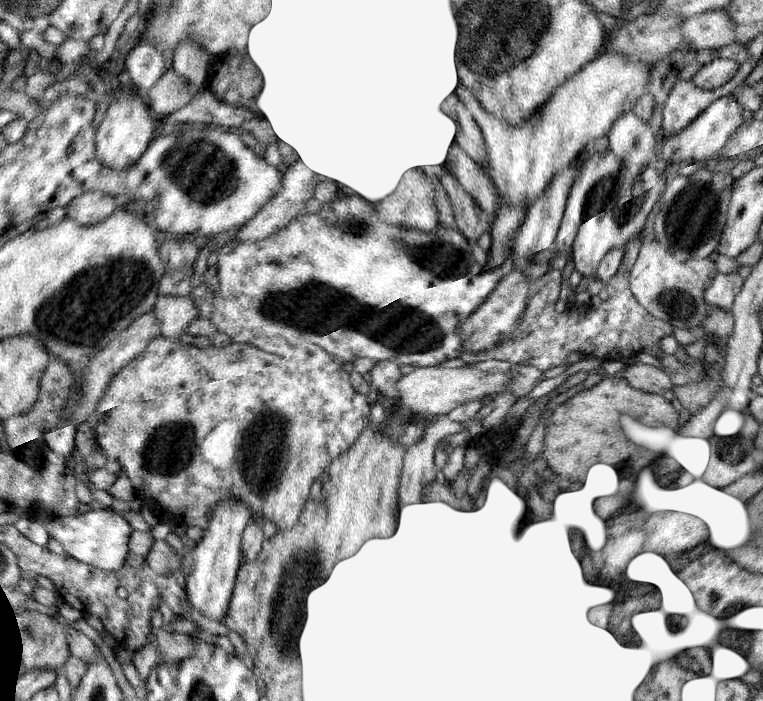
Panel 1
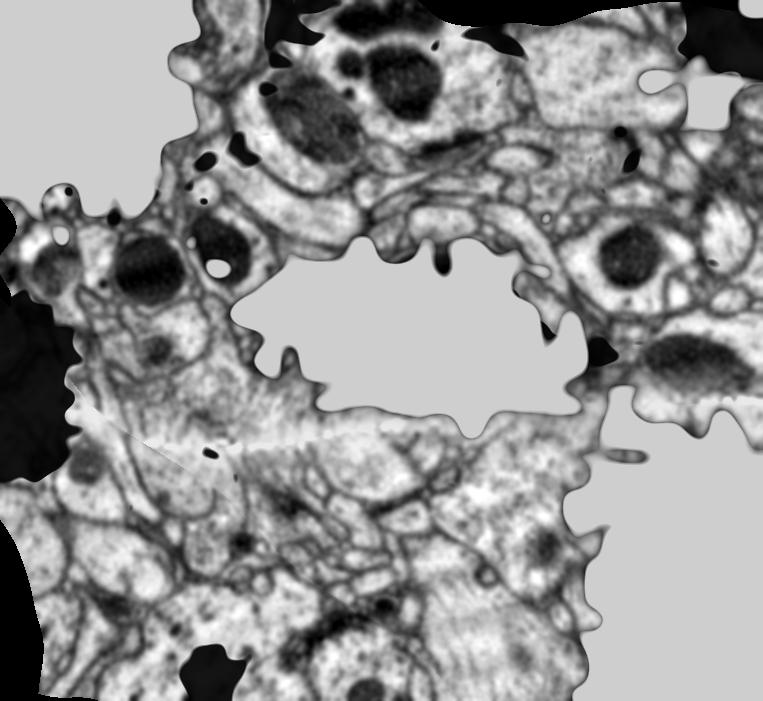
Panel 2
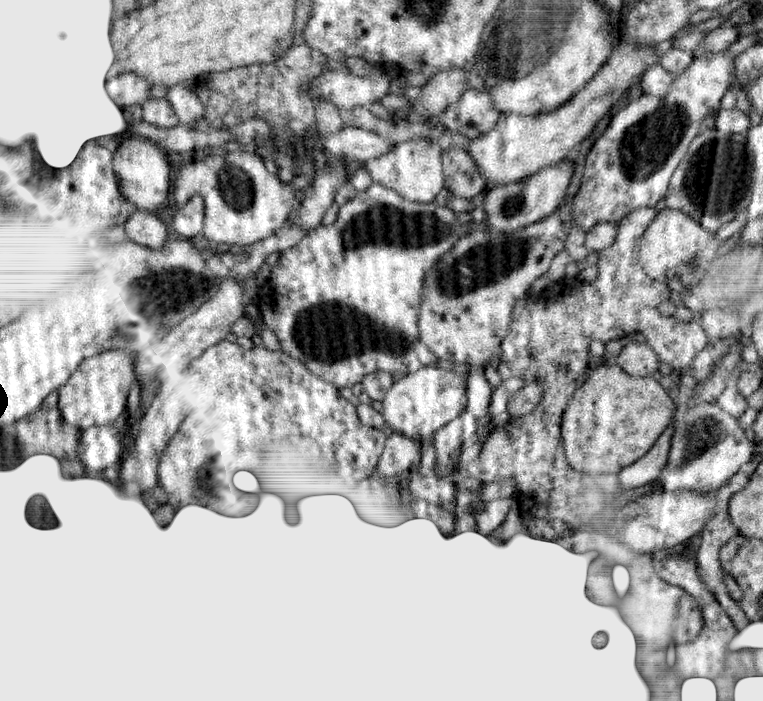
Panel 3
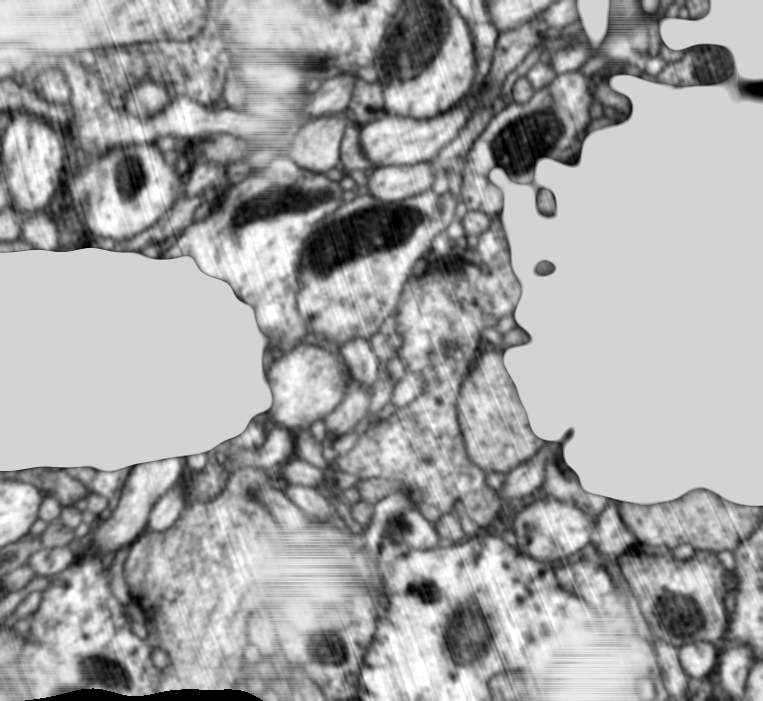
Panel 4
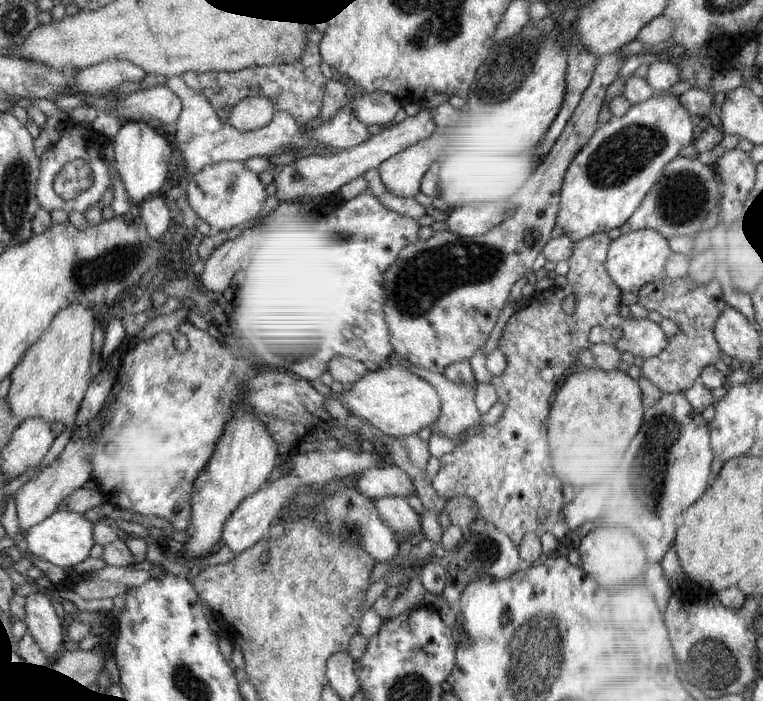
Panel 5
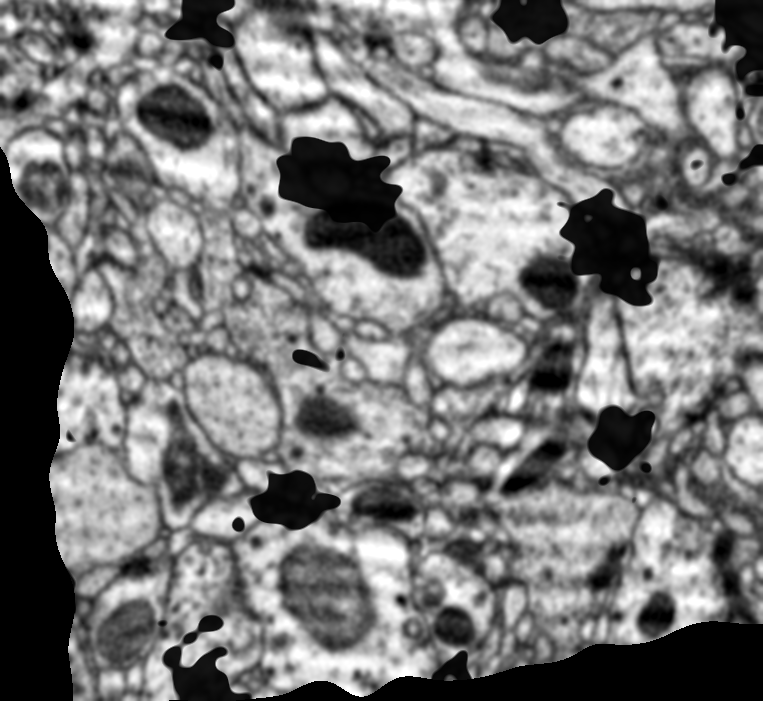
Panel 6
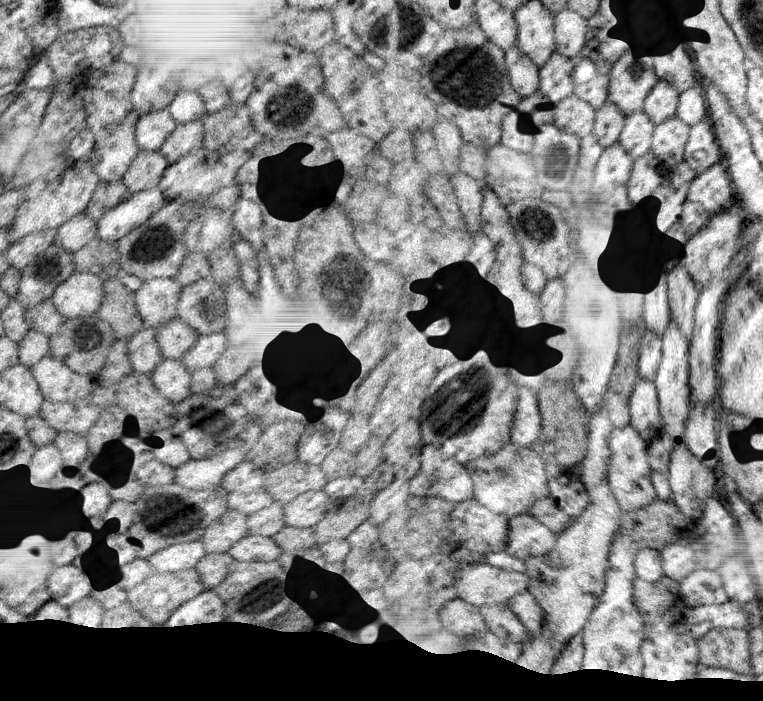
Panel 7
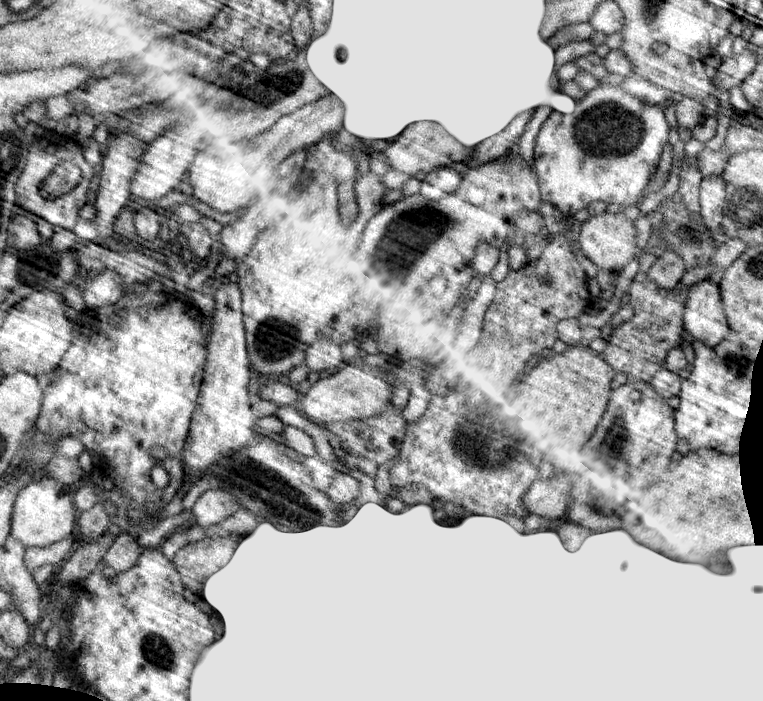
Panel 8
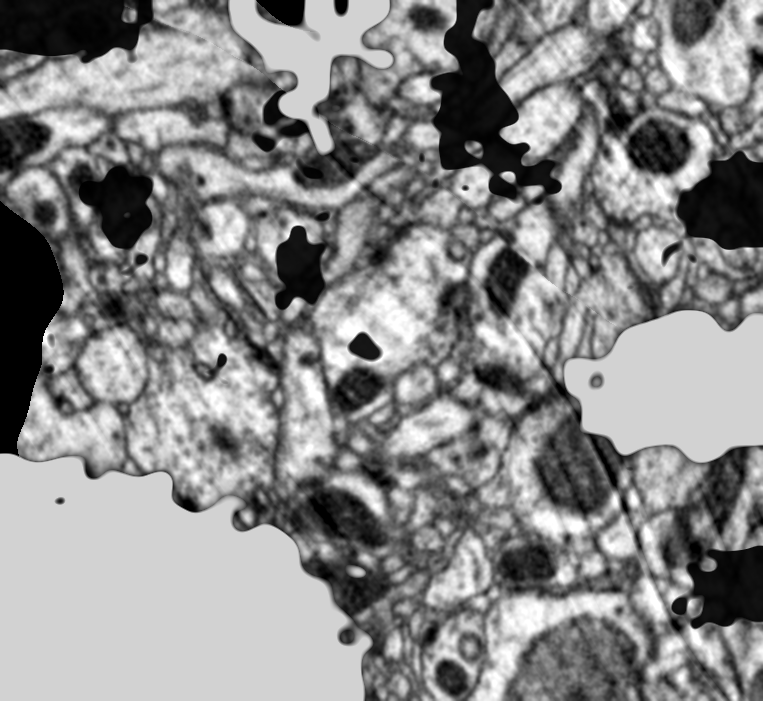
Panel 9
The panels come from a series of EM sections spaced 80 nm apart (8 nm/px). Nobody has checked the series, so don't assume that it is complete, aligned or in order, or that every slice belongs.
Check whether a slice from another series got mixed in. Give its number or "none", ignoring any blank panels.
7

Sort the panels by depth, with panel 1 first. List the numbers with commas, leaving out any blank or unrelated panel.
1, 2, 3, 4, 5, 6, 8, 9

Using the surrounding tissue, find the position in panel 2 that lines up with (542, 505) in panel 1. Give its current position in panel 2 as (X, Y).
(218, 537)

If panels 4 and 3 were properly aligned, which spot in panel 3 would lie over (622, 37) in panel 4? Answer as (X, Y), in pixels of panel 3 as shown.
(759, 26)

